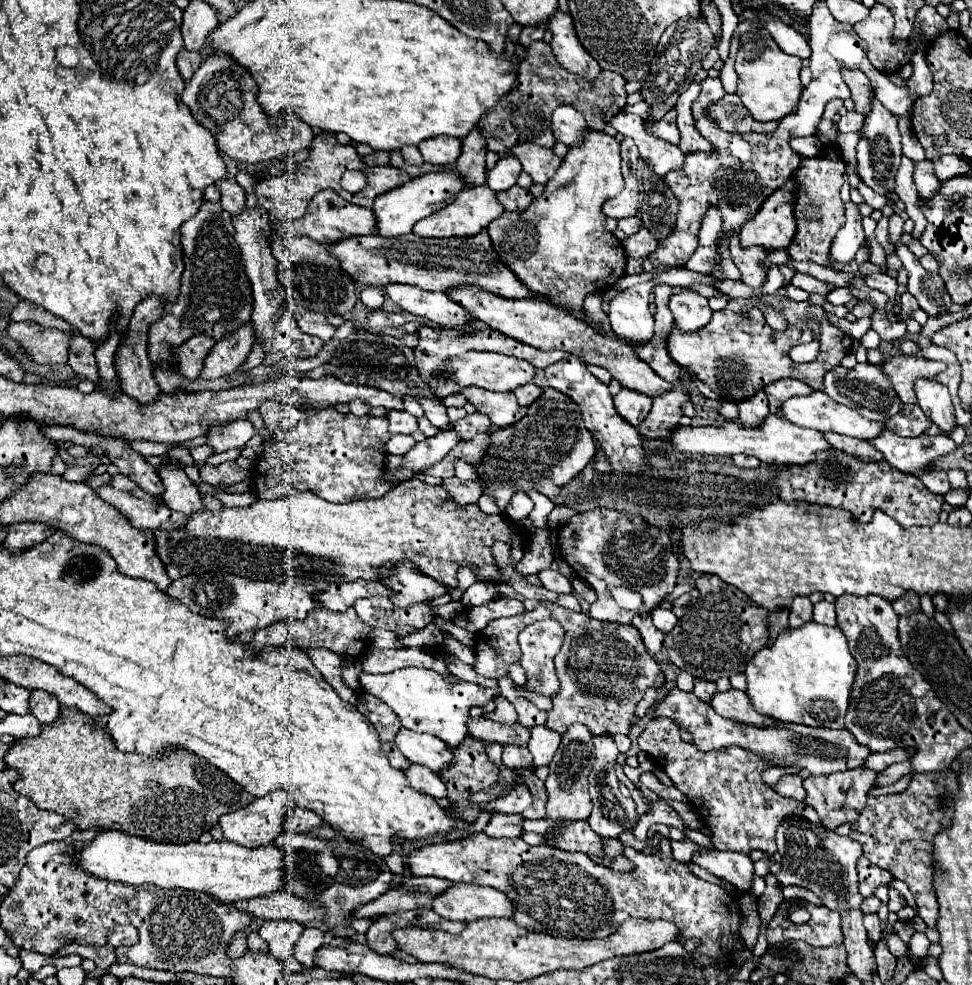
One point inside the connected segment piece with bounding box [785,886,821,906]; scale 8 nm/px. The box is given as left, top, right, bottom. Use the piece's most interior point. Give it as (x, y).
(791, 892)

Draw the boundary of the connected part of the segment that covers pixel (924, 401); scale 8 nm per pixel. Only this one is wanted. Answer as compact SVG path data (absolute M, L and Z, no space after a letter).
M917 378L915 380L915 394L917 394L917 404L921 410L945 432L949 434L955 426L955 416L953 416L953 404L949 390L939 384L937 380L929 378Z

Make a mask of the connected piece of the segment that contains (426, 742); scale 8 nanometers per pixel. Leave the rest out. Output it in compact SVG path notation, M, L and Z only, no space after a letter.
M399 728L393 742L409 762L423 764L433 772L439 772L451 764L447 744L433 734L419 734L409 728Z

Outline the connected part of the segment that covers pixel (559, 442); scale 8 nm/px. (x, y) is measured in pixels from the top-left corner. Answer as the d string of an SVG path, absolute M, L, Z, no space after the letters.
M555 388L543 390L517 424L497 428L489 438L493 444L485 448L485 456L475 470L483 486L483 494L487 494L501 512L505 512L515 492L531 494L535 490L535 482L541 478L551 478L557 486L567 484L571 476L577 476L577 472L585 468L597 450L591 432L583 424L579 404Z

